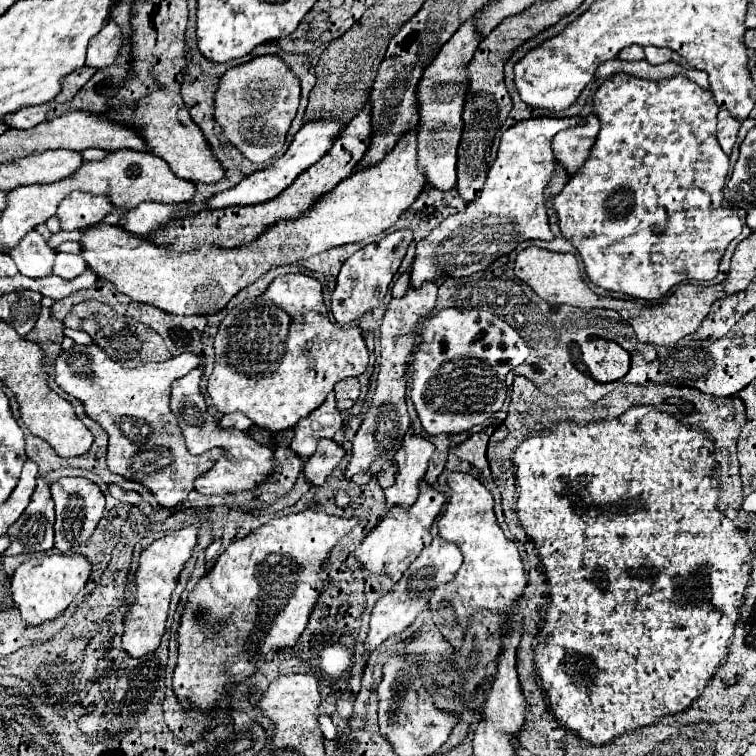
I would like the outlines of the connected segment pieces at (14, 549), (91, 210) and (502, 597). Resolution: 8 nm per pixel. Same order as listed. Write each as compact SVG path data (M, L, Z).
M39 476L37 488L31 496L29 506L23 516L9 528L11 546L7 548L7 556L23 554L23 552L47 552L53 548L53 500L49 492L49 482Z
M79 192L79 198L69 196L61 202L57 218L63 230L79 230L87 224L101 222L109 212L113 212L113 208L105 196L91 196Z
M451 472L447 476L447 484L451 496L447 500L443 516L439 518L439 534L459 546L463 554L463 566L455 572L451 582L439 584L435 588L429 600L429 608L433 612L435 624L439 624L443 638L455 650L459 650L461 640L465 638L467 622L479 610L503 614L517 608L517 602L527 586L527 574L515 542L505 538L495 520L491 492L477 478L463 472Z

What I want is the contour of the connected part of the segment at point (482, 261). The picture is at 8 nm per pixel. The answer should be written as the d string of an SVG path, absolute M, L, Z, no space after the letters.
M539 116L521 120L507 128L501 136L497 160L489 168L489 176L479 200L471 202L463 212L445 218L425 240L417 244L411 270L411 288L419 288L423 282L437 282L439 276L461 278L481 272L489 268L495 258L511 254L517 244L525 240L553 240L545 208L545 188L555 176L557 164L551 142L559 130L577 124L583 124L581 116Z

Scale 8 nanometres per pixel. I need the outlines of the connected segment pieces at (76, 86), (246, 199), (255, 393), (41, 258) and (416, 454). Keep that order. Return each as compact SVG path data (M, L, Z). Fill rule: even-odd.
M81 68L77 74L67 76L67 80L63 82L63 92L59 92L59 96L55 96L55 102L69 102L73 100L73 96L89 82L89 78L95 74L95 68Z
M313 120L313 122L307 122L293 138L289 150L277 158L269 168L265 170L259 170L259 172L253 172L251 176L247 176L245 180L241 180L235 188L231 190L225 190L217 196L211 198L209 206L205 210L215 210L215 208L223 208L223 206L247 206L247 204L261 204L261 202L267 202L267 200L273 200L275 196L279 196L287 186L293 184L293 180L303 174L309 166L313 166L315 162L319 162L329 150L331 146L337 142L341 130L345 128L343 122L339 120Z
M285 274L271 282L265 294L257 298L247 298L237 308L233 308L219 324L219 332L215 336L215 370L209 378L209 396L215 404L215 408L223 414L229 412L243 412L247 418L251 418L257 426L267 428L271 432L279 432L285 428L293 428L297 420L311 414L319 404L325 400L325 396L333 390L333 386L345 378L359 376L369 366L369 353L361 328L341 332L337 326L327 318L323 296L321 296L321 282L307 274ZM309 344L315 344L315 348L309 352ZM287 348L299 348L299 354L289 354L289 358L297 360L285 360Z
M29 230L15 248L7 250L7 254L13 258L21 274L33 278L49 276L51 264L55 260L55 252L45 244L37 230Z
M409 434L405 436L403 450L397 452L397 462L399 462L397 482L395 486L385 490L389 506L399 506L407 510L411 508L411 504L415 504L419 496L419 484L423 482L433 450L435 446L427 438L409 436Z

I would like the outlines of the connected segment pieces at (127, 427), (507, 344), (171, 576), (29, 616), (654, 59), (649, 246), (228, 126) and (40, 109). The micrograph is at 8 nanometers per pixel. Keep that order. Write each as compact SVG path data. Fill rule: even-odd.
M97 344L63 350L55 360L57 386L81 400L85 414L101 424L109 434L107 464L109 470L121 474L131 482L143 484L153 492L155 500L163 508L173 508L193 490L191 484L197 476L207 472L221 456L215 448L203 456L191 456L187 452L177 418L169 408L171 382L187 372L205 366L205 358L193 352L183 352L167 362L143 364L139 368L123 368L113 362Z
M445 308L419 324L419 336L421 342L413 358L409 396L427 436L461 434L477 424L483 424L491 414L499 412L507 398L507 372L511 368L517 368L529 356L529 348L523 338L507 322L485 310Z
M195 524L195 526L187 526L183 530L177 530L169 536L163 536L141 552L139 570L135 576L137 602L125 614L125 634L123 634L123 648L133 658L141 658L141 656L157 650L157 646L161 642L161 636L165 632L171 594L175 590L177 576L183 570L183 564L189 560L191 550L197 544L197 528L199 526Z
M35 554L31 560L23 562L13 578L11 578L11 592L13 600L29 626L39 626L43 622L51 622L59 618L75 600L79 590L85 588L91 576L91 562L79 554Z
M647 46L645 48L645 60L649 64L663 64L671 60L671 50L669 48L655 48L655 46Z
M621 72L621 74L607 78L601 84L601 88L595 94L593 110L601 122L601 132L591 150L591 156L583 164L583 168L575 176L569 178L563 192L553 198L553 208L557 210L557 216L559 216L561 234L579 250L589 280L605 290L613 290L613 292L627 294L631 298L641 298L641 300L659 300L685 280L713 280L719 272L719 262L721 262L725 248L729 246L731 240L735 240L741 234L741 228L743 228L737 212L731 210L729 202L725 202L725 198L723 198L729 156L721 152L717 136L715 136L719 106L715 104L713 94L709 90L697 86L695 82L685 80L683 74L663 78L663 80L643 80L639 76Z
M277 54L259 56L259 58L249 60L247 64L239 64L227 70L227 76L223 76L221 80L219 92L215 94L215 120L223 126L227 140L235 148L239 148L251 162L261 164L285 152L287 130L297 114L299 100L301 100L301 86L295 72Z
M27 106L27 108L19 108L17 112L11 112L7 116L3 116L3 124L7 124L9 128L19 128L19 130L27 130L33 128L41 122L47 120L47 106Z

